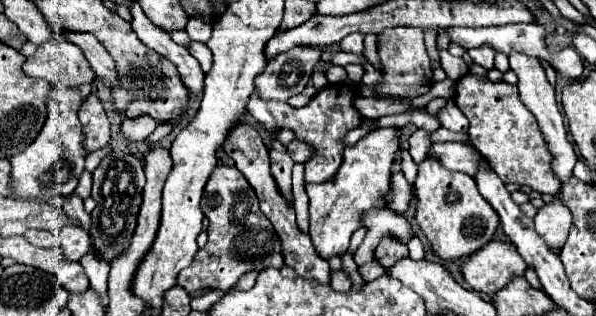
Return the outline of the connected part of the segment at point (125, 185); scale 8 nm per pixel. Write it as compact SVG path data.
M114 149L112 155L108 155L100 167L94 171L94 187L92 187L92 199L96 201L96 209L92 211L92 245L108 259L112 261L118 253L122 253L136 227L136 215L142 205L142 191L146 185L144 167L140 159L134 155L128 155L120 149Z

